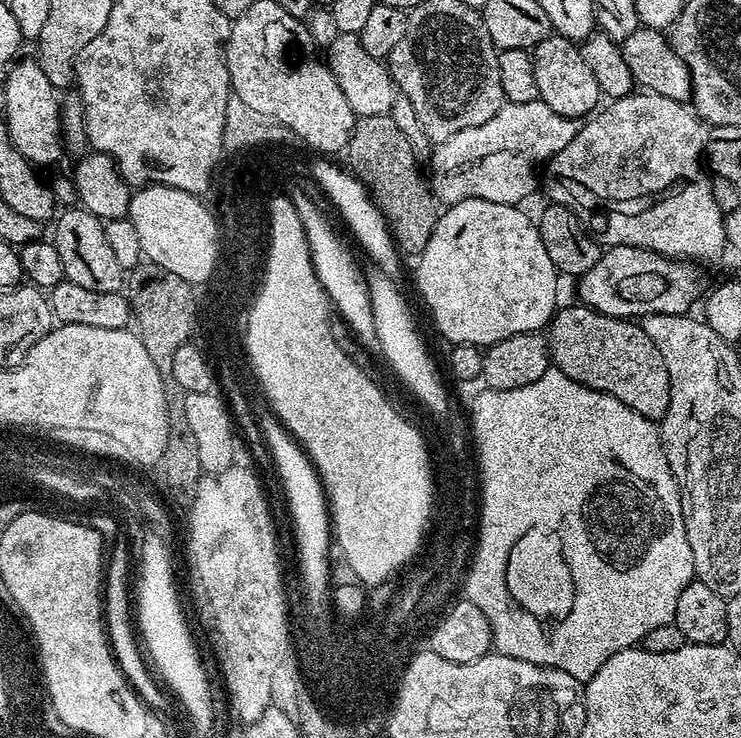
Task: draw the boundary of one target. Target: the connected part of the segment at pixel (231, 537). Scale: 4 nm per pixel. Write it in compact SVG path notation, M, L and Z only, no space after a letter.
M233 466L205 475L191 500L186 523L193 543L194 603L200 604L202 618L208 623L210 634L216 636L216 647L230 681L235 712L240 714L242 722L257 720L270 707L274 691L268 684L272 681L272 672L276 672L276 664L280 664L280 656L284 656L284 640L290 635L290 607L284 576L276 569L278 529L268 512L266 493L260 489L257 473L248 468Z

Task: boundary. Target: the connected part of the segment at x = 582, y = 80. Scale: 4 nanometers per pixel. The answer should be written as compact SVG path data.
M553 34L538 42L538 46L531 49L531 53L534 62L534 82L538 82L540 101L550 106L554 114L580 120L597 111L602 100L598 82L594 73L586 67L586 58L582 58L577 41Z

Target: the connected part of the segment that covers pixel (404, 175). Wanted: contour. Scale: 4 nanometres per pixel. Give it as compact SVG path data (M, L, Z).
M391 115L386 116L361 116L357 119L354 130L348 139L346 149L346 168L356 176L367 188L376 207L388 221L388 229L392 231L392 238L396 247L408 258L419 258L422 250L426 250L426 242L430 242L430 234L434 234L436 217L438 215L438 201L432 195L429 181L420 173L421 165L411 149L411 143L406 134L398 128Z

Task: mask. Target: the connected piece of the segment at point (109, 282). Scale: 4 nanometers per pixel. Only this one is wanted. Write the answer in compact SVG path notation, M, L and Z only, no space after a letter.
M68 206L55 217L55 224L56 229L50 233L50 239L62 257L62 270L66 280L85 290L118 292L125 287L126 269L118 264L117 255L113 253L113 247L106 238L105 221L99 220L84 208Z

